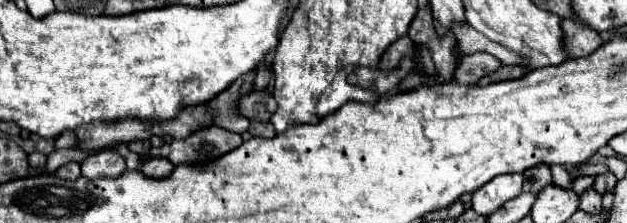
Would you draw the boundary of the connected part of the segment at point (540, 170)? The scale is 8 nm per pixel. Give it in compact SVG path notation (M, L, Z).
M535 165L533 169L527 169L527 173L523 173L523 177L525 177L523 191L527 191L527 193L539 193L543 187L553 183L549 165Z

